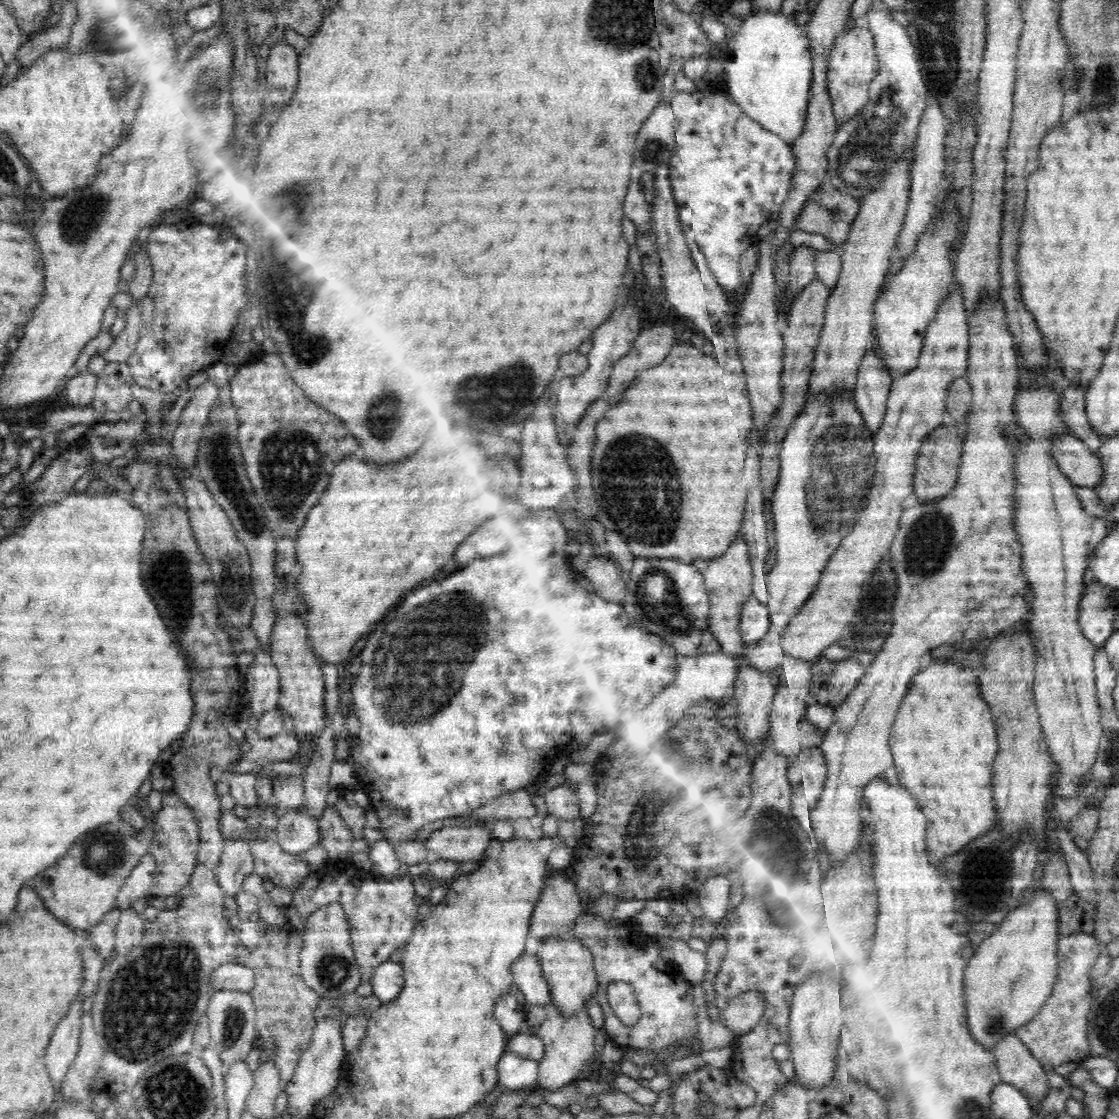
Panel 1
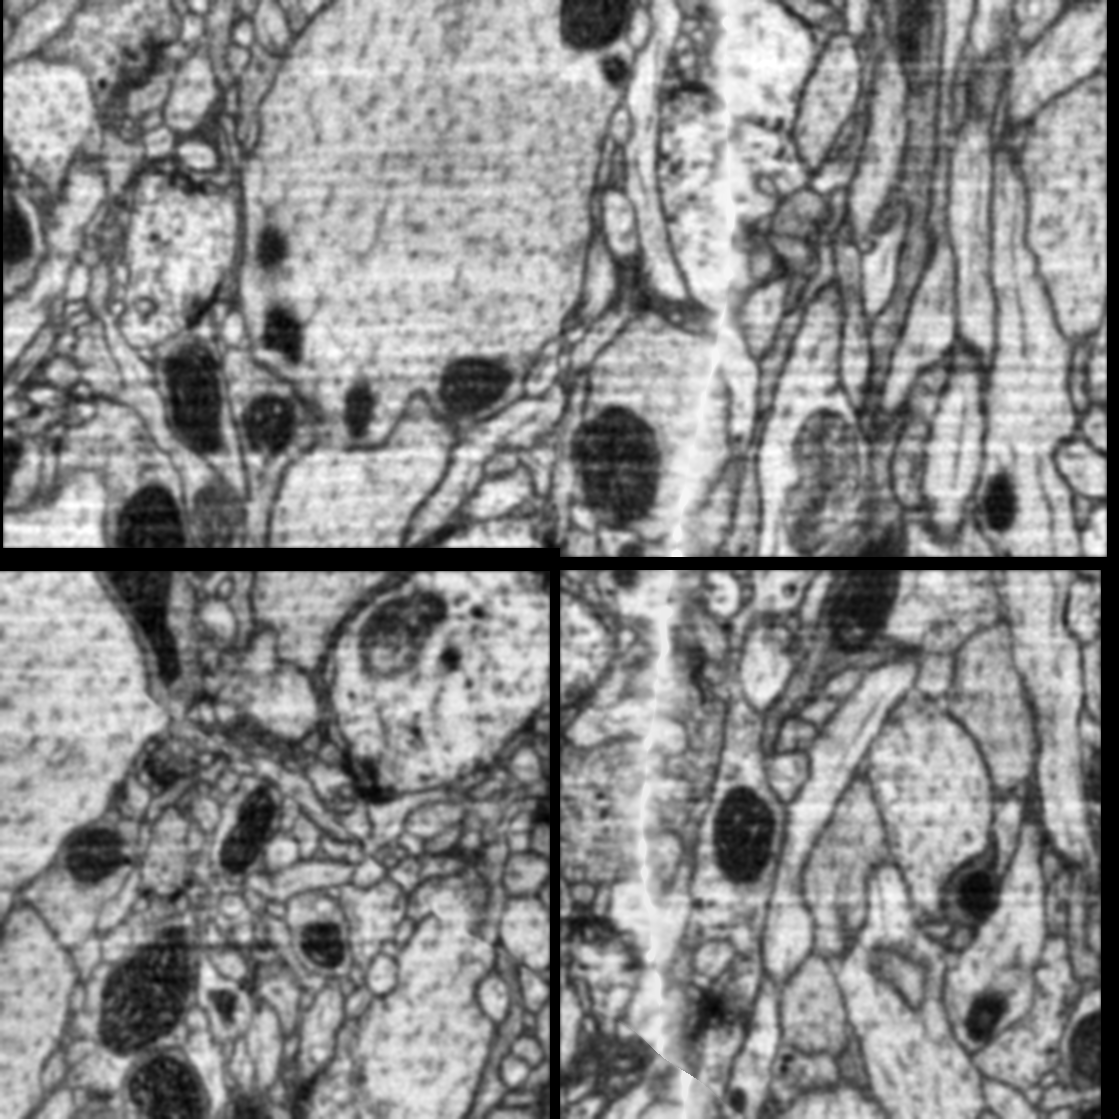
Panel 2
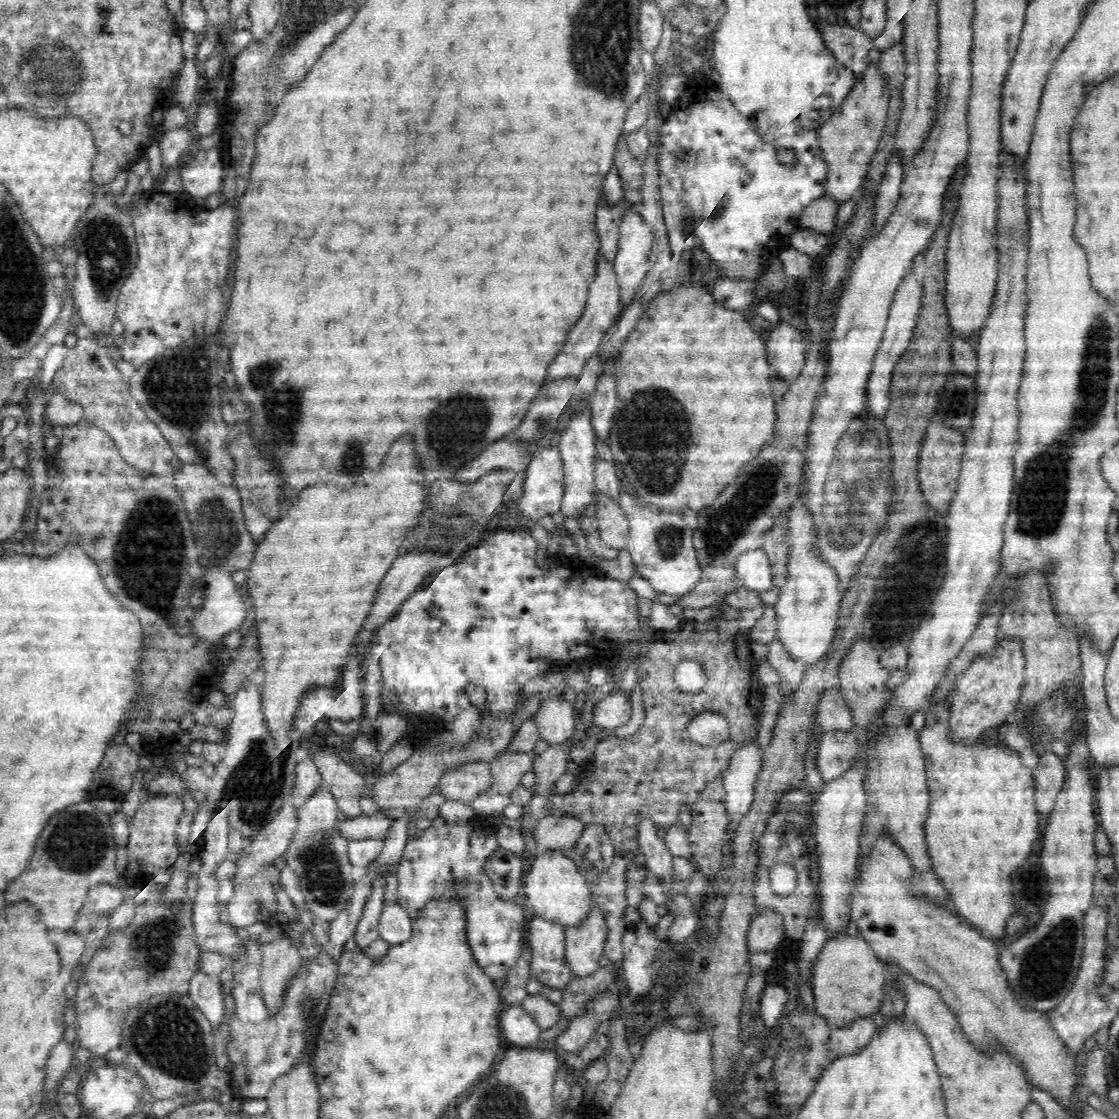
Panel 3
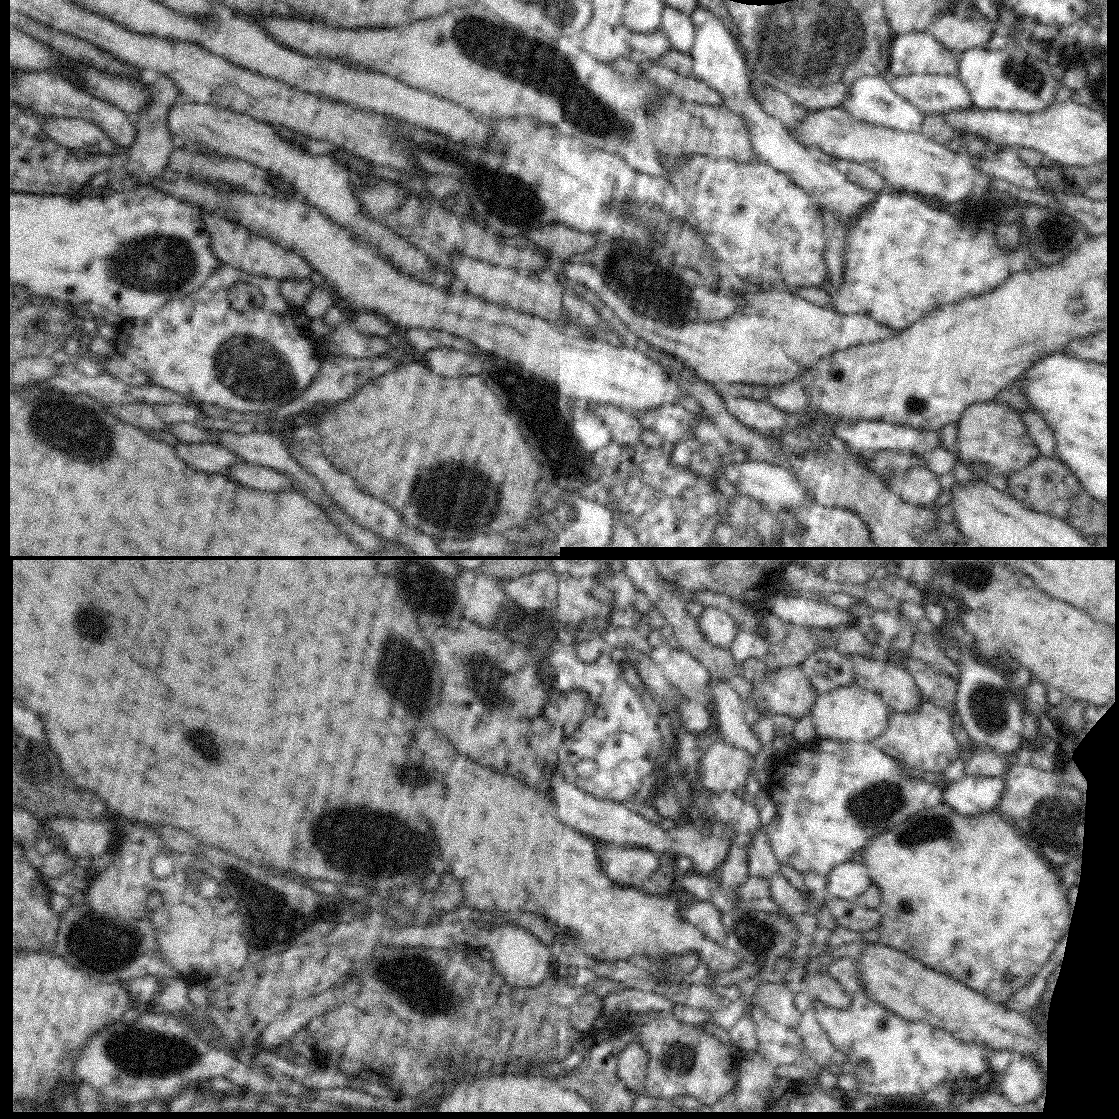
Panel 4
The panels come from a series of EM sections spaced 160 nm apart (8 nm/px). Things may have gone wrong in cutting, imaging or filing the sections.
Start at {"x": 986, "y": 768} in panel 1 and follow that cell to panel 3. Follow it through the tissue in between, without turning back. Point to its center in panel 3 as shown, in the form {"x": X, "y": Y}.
{"x": 983, "y": 821}

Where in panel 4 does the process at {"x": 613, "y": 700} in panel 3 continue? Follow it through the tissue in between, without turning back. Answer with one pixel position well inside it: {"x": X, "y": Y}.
{"x": 719, "y": 626}

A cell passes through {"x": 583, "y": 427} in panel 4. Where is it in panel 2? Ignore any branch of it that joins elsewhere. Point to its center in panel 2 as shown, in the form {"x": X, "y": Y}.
{"x": 722, "y": 595}

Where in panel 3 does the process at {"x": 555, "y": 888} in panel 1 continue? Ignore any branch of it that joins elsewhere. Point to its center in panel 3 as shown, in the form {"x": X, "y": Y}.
{"x": 559, "y": 832}

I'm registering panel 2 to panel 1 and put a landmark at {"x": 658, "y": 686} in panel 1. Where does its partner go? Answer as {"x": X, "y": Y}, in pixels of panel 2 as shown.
{"x": 634, "y": 689}

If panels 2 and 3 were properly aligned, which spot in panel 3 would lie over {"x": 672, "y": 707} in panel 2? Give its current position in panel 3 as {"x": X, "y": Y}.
{"x": 716, "y": 701}

